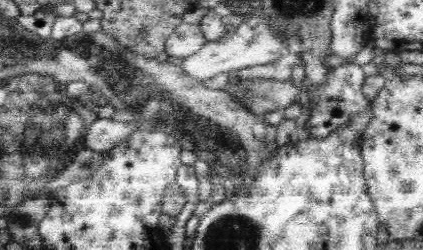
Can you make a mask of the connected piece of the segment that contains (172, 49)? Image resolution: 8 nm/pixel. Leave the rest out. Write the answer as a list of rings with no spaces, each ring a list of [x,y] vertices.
[[[183,21],[169,36],[164,51],[169,56],[185,59],[201,50],[207,42],[200,25]]]

